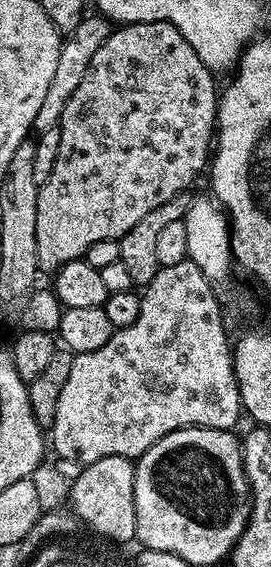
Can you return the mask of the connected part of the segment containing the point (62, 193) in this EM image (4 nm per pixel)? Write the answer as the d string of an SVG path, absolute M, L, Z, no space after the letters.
M153 21L152 23L132 23L131 25L119 24L104 39L104 43L96 55L92 55L92 63L88 63L88 72L84 74L84 79L80 82L80 87L64 103L64 115L60 115L56 128L60 131L60 151L56 151L56 163L52 163L52 175L43 185L38 186L38 198L36 199L36 255L38 256L39 270L56 271L64 263L85 258L88 247L92 243L101 241L122 240L122 236L148 211L156 211L164 203L168 203L172 198L179 196L198 177L198 172L205 170L208 165L208 158L212 153L212 146L216 141L216 126L218 123L218 99L220 96L219 86L214 86L215 74L210 72L210 68L196 55L192 43L172 27L172 23L167 21Z

